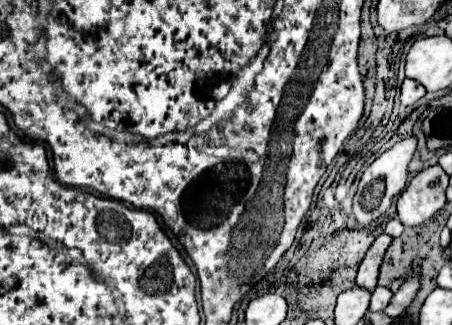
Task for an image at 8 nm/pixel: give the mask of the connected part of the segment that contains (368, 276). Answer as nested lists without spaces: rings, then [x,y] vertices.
[[[384,233],[374,239],[374,243],[370,245],[366,257],[364,257],[362,263],[360,263],[358,277],[356,277],[356,285],[358,285],[358,287],[364,287],[366,291],[374,291],[376,279],[378,279],[378,269],[380,269],[384,251],[388,249],[390,241],[392,241],[392,237],[388,237],[388,235],[384,235]]]

